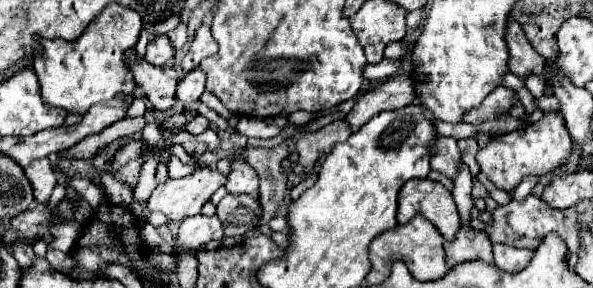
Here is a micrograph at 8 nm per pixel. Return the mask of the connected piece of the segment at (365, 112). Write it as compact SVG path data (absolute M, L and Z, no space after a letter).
M395 76L389 82L379 82L369 88L367 94L363 94L353 110L345 116L345 122L351 126L351 130L359 130L363 124L367 124L375 114L379 112L391 112L405 108L413 100L417 100L415 88L413 88L411 76Z

